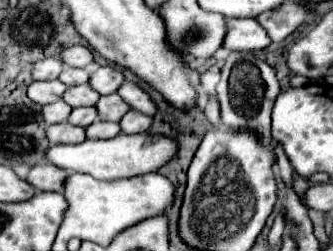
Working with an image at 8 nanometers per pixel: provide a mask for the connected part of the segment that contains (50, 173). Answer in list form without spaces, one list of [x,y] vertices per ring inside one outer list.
[[[49,164],[49,166],[33,166],[27,180],[31,180],[31,184],[35,186],[37,190],[35,194],[39,194],[39,192],[61,192],[63,184],[67,180],[67,170],[57,168],[53,164]]]

